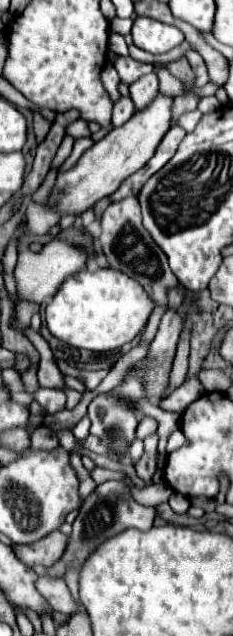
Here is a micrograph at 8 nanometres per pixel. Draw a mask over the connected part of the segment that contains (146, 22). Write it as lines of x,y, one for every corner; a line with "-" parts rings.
140,16
132,26
134,44
152,54
164,54
184,42
184,34
170,24
162,24
158,20

